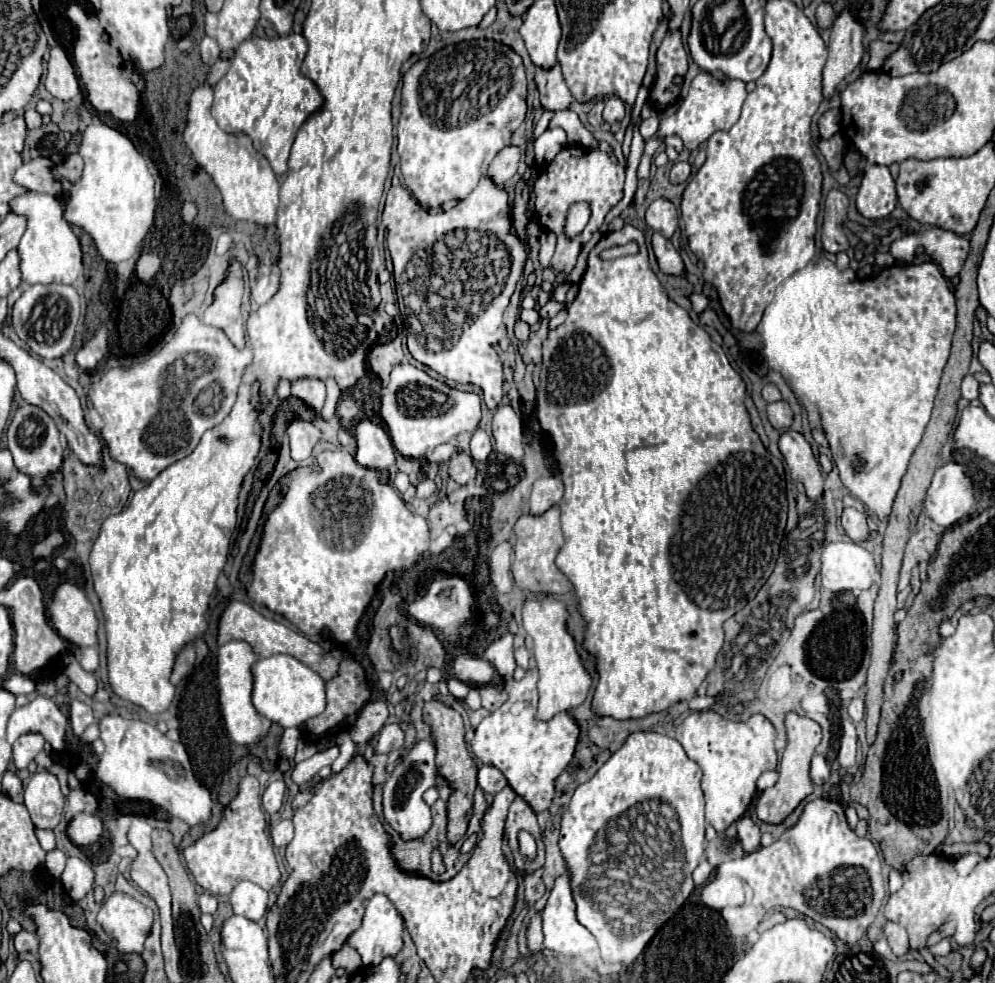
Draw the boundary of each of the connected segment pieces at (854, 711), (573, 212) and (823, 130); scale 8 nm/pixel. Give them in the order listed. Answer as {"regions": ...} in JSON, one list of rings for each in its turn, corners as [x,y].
{"regions":[[[[855,697],[855,699],[851,701],[851,705],[849,705],[849,715],[851,715],[851,719],[853,719],[855,723],[863,719],[863,715],[865,715],[865,701],[863,701],[861,697]]],[[[576,203],[569,207],[565,226],[565,235],[568,239],[577,235],[579,231],[583,231],[583,227],[589,221],[589,215],[591,215],[591,211],[589,211],[588,203]]],[[[827,109],[817,123],[821,139],[831,139],[839,131],[839,121],[841,121],[841,109]]]]}

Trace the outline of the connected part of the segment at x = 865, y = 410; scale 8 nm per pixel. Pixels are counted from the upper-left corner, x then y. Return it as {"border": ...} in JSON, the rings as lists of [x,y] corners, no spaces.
{"border":[[[811,261],[807,267],[795,271],[795,275],[787,277],[777,287],[775,297],[765,307],[763,319],[759,321],[755,331],[763,339],[763,355],[765,355],[767,365],[773,371],[779,371],[783,375],[783,379],[793,389],[793,393],[797,393],[799,397],[807,397],[811,403],[815,403],[815,407],[817,407],[817,411],[821,415],[823,433],[825,433],[825,437],[829,441],[831,457],[833,457],[833,461],[835,461],[835,465],[839,469],[839,477],[841,477],[843,485],[851,491],[851,495],[859,497],[869,507],[869,511],[873,511],[881,519],[885,519],[891,513],[891,505],[893,505],[895,493],[899,489],[901,477],[907,471],[909,459],[911,459],[915,447],[919,445],[919,441],[923,437],[925,425],[931,419],[933,399],[937,395],[937,387],[939,387],[939,381],[941,381],[943,367],[945,367],[945,363],[949,359],[953,331],[955,331],[955,295],[949,291],[943,273],[939,271],[939,267],[933,261],[925,261],[925,263],[917,263],[917,265],[893,263],[891,267],[881,269],[877,275],[873,275],[869,279],[853,279],[853,281],[835,277],[835,275],[831,275],[831,271],[829,271],[829,277],[833,277],[833,279],[819,279],[821,273],[823,273],[821,263],[817,267],[819,269],[817,269],[817,275],[815,275],[815,261]]]}

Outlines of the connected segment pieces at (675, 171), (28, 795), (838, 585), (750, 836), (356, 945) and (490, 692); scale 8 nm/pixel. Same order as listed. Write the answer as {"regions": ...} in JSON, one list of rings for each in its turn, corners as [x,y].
{"regions":[[[[677,161],[677,163],[673,163],[673,167],[671,167],[671,175],[669,175],[669,179],[671,179],[671,183],[683,183],[689,175],[691,175],[691,167],[689,167],[689,163]]],[[[49,771],[33,773],[29,783],[23,789],[23,795],[25,795],[25,807],[31,815],[31,821],[37,827],[53,829],[59,825],[63,817],[65,795],[61,791],[59,779],[53,773]]],[[[853,541],[827,543],[821,561],[821,585],[825,589],[841,593],[873,585],[877,573],[873,555]]],[[[743,815],[737,821],[737,831],[739,831],[739,837],[741,837],[741,843],[743,843],[745,853],[751,853],[751,851],[755,851],[759,847],[761,831],[759,831],[757,823],[749,815]]],[[[373,895],[365,907],[363,925],[347,939],[347,943],[361,955],[363,965],[379,965],[385,957],[395,957],[403,949],[403,917],[387,895]]],[[[485,685],[485,687],[481,687],[479,693],[481,693],[483,707],[485,707],[487,711],[497,711],[497,709],[507,701],[507,693],[495,689],[493,685]]]]}

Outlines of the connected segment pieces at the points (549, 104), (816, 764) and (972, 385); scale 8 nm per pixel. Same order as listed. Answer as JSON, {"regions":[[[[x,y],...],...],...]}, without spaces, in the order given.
{"regions":[[[[555,63],[555,67],[549,67],[547,71],[539,67],[535,73],[535,83],[541,95],[541,105],[545,109],[561,111],[561,109],[567,109],[575,101],[575,97],[571,95],[571,89],[567,87],[563,79],[559,63]]],[[[813,755],[811,779],[815,785],[823,785],[829,779],[829,763],[827,763],[825,755]]],[[[967,375],[967,377],[963,379],[963,385],[961,385],[961,395],[963,395],[967,401],[977,399],[977,395],[979,395],[979,381],[977,381],[973,375]]]]}

